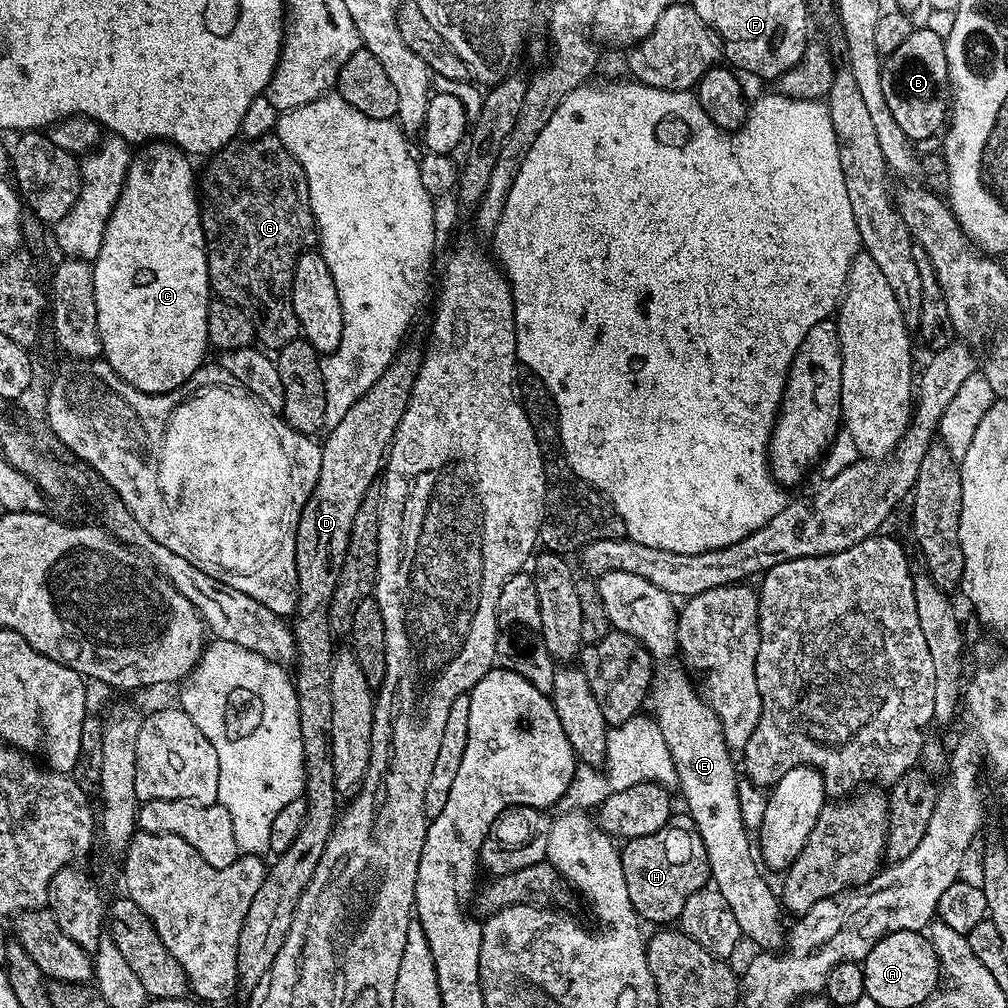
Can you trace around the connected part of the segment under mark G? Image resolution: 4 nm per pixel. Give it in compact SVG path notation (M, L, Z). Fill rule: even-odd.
M260 134L255 138L257 140L237 138L207 161L204 180L202 176L200 224L204 227L204 243L208 249L211 291L248 315L250 322L254 322L256 340L265 349L279 350L301 335L298 314L292 305L292 284L302 253L311 240L313 243L318 227L312 215L304 167L274 134Z

